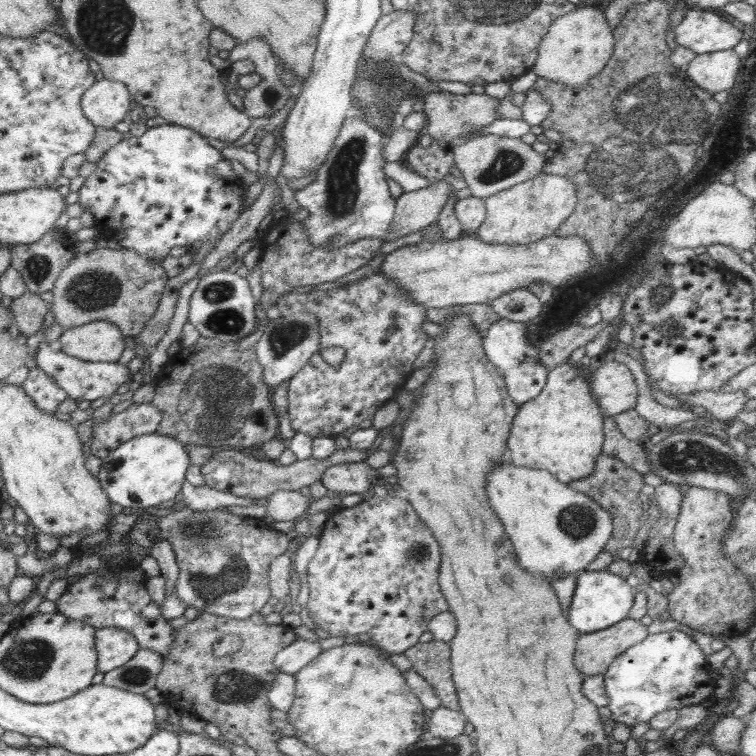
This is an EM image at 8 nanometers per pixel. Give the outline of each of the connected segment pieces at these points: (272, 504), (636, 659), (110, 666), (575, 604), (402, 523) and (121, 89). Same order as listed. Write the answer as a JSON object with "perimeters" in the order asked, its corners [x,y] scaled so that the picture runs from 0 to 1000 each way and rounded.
{"perimeters":[[[[365,649],[353,656],[352,677],[360,688],[389,688],[402,680],[413,660],[406,657],[407,651],[398,649]]],[[[889,831],[886,836],[857,839],[847,852],[831,857],[807,878],[798,893],[799,906],[810,942],[810,951],[815,956],[828,958],[832,962],[843,956],[857,956],[870,942],[878,942],[886,937],[898,939],[905,933],[925,931],[944,914],[946,898],[939,894],[940,881],[934,874],[934,865],[926,854],[910,839]]],[[[157,831],[126,832],[124,841],[131,889],[160,884],[187,860],[177,841]]],[[[770,754],[765,757],[762,778],[747,816],[766,837],[791,836],[825,820],[839,799],[839,791],[840,780],[821,762],[803,754]]],[[[492,655],[470,669],[450,672],[434,681],[421,702],[425,705],[422,724],[406,747],[410,783],[405,807],[414,823],[437,841],[458,844],[489,839],[489,851],[507,864],[536,865],[566,835],[569,820],[593,808],[590,790],[579,771],[585,741],[582,718],[553,685],[540,660]]],[[[135,104],[126,110],[108,126],[106,138],[108,149],[126,168],[151,171],[151,165],[160,159],[168,159],[172,147],[172,120],[167,111],[156,107]]]]}

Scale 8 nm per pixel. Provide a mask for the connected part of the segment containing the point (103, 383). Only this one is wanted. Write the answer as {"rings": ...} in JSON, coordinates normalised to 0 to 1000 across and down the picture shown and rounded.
{"rings":[[[53,454],[50,463],[45,467],[49,484],[63,493],[69,501],[74,501],[77,511],[82,512],[90,525],[104,529],[143,529],[161,508],[175,504],[175,496],[169,483],[153,479],[116,479],[101,472],[90,471],[86,466],[71,464],[63,454]]]}

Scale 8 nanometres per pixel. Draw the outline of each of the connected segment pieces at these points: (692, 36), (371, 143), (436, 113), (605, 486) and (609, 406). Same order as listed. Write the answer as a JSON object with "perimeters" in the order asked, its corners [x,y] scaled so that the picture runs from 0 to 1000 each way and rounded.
{"perimeters":[[[[907,9],[890,34],[897,60],[913,63],[922,73],[968,66],[981,53],[981,40],[946,13]]],[[[460,155],[455,159],[442,193],[431,205],[431,213],[423,217],[419,235],[405,249],[392,251],[389,265],[398,271],[399,279],[407,282],[401,296],[406,310],[411,313],[411,323],[430,331],[443,331],[458,323],[479,316],[511,316],[519,302],[522,286],[522,265],[517,259],[513,246],[513,233],[508,229],[511,210],[505,198],[511,193],[513,176],[500,173],[487,164],[479,155]]],[[[569,120],[557,126],[560,134],[560,149],[563,152],[565,164],[561,173],[566,175],[573,184],[597,188],[601,183],[622,179],[627,171],[653,161],[659,156],[656,142],[661,132],[639,124],[601,124],[590,120]]],[[[794,601],[788,607],[783,627],[765,635],[754,635],[750,639],[754,646],[775,653],[804,676],[804,680],[810,683],[810,706],[804,713],[804,717],[798,725],[799,729],[806,730],[813,738],[824,725],[836,722],[841,705],[848,697],[847,684],[853,675],[853,665],[847,661],[847,651],[849,644],[854,640],[849,627],[843,622],[828,616],[823,608],[812,607],[799,601]]],[[[812,474],[795,476],[779,509],[792,538],[810,553],[831,541],[839,541],[845,521],[839,496],[831,483]]]]}

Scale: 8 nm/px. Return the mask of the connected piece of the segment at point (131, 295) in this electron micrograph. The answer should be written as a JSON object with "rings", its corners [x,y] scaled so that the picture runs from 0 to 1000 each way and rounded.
{"rings":[[[126,328],[116,335],[101,336],[93,349],[77,362],[71,384],[67,384],[70,398],[63,402],[63,413],[71,414],[73,426],[86,435],[106,433],[127,423],[153,429],[165,448],[171,444],[177,447],[180,472],[189,478],[185,489],[190,497],[200,489],[197,466],[185,460],[183,443],[206,414],[222,369],[212,347],[189,341],[173,329]]]}

